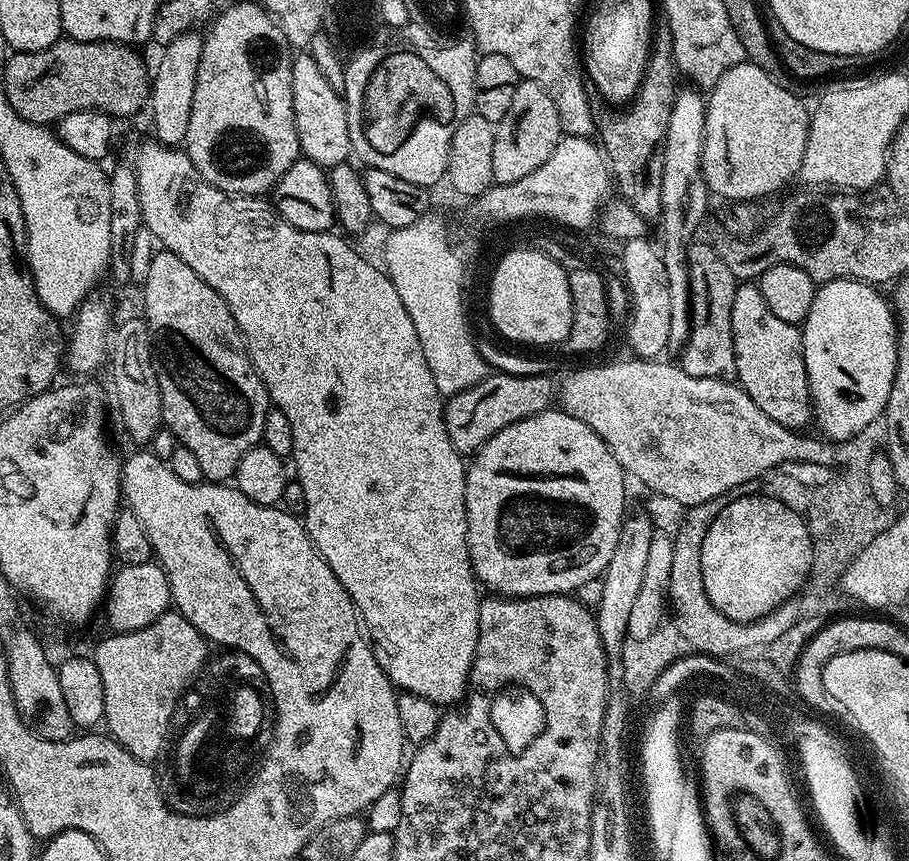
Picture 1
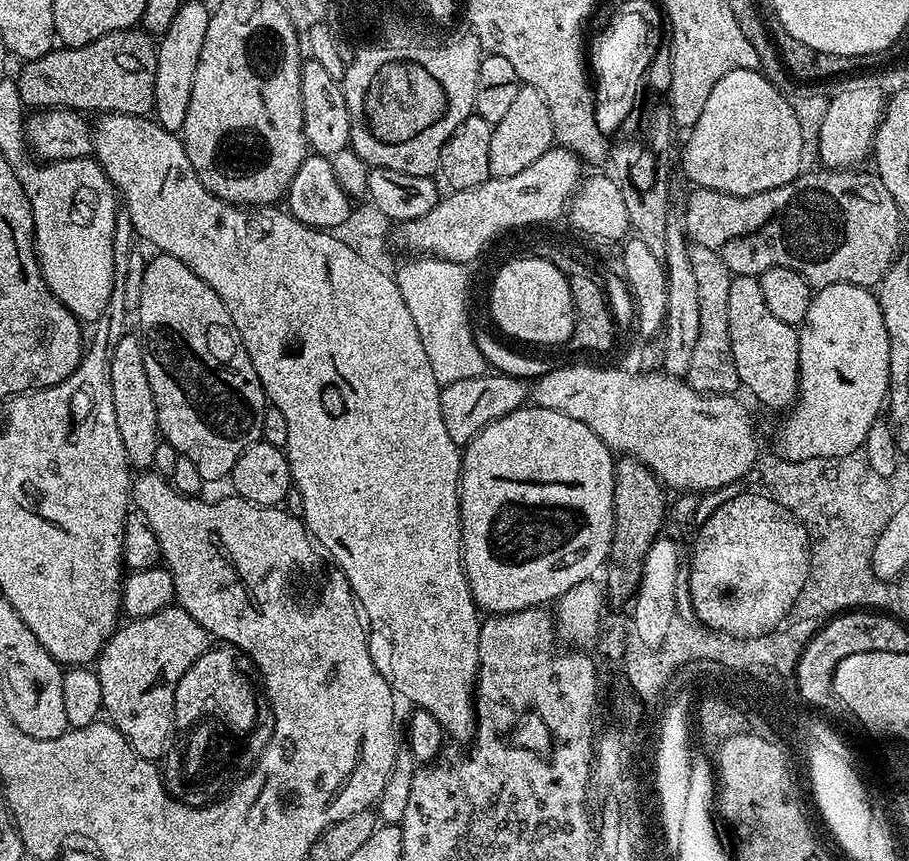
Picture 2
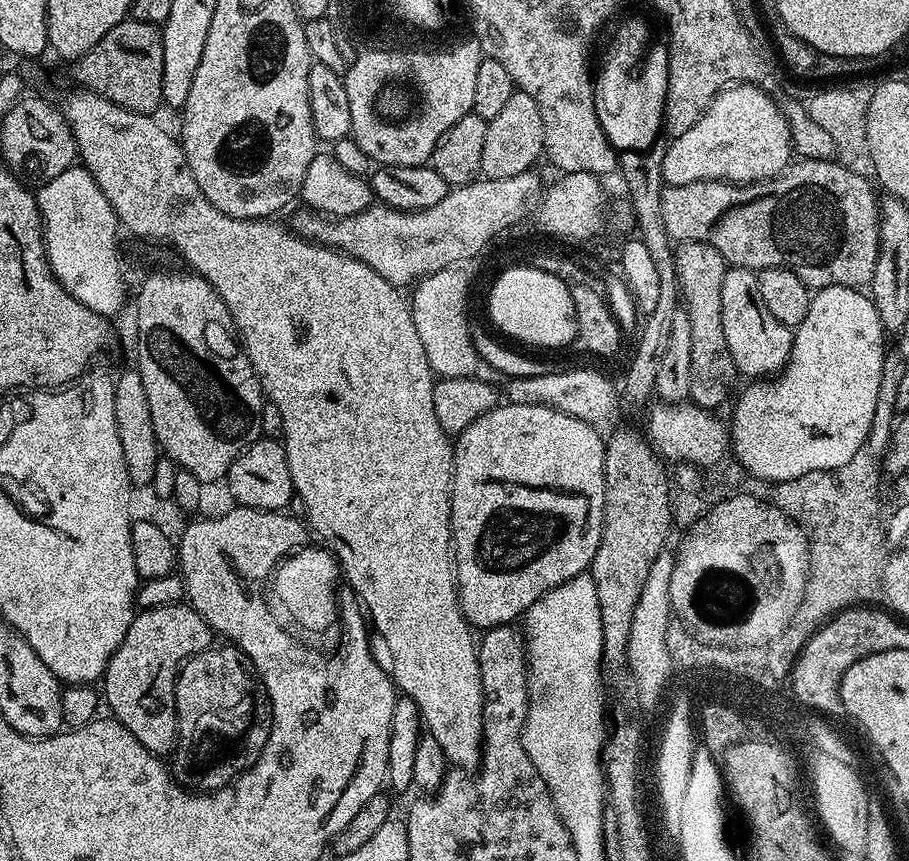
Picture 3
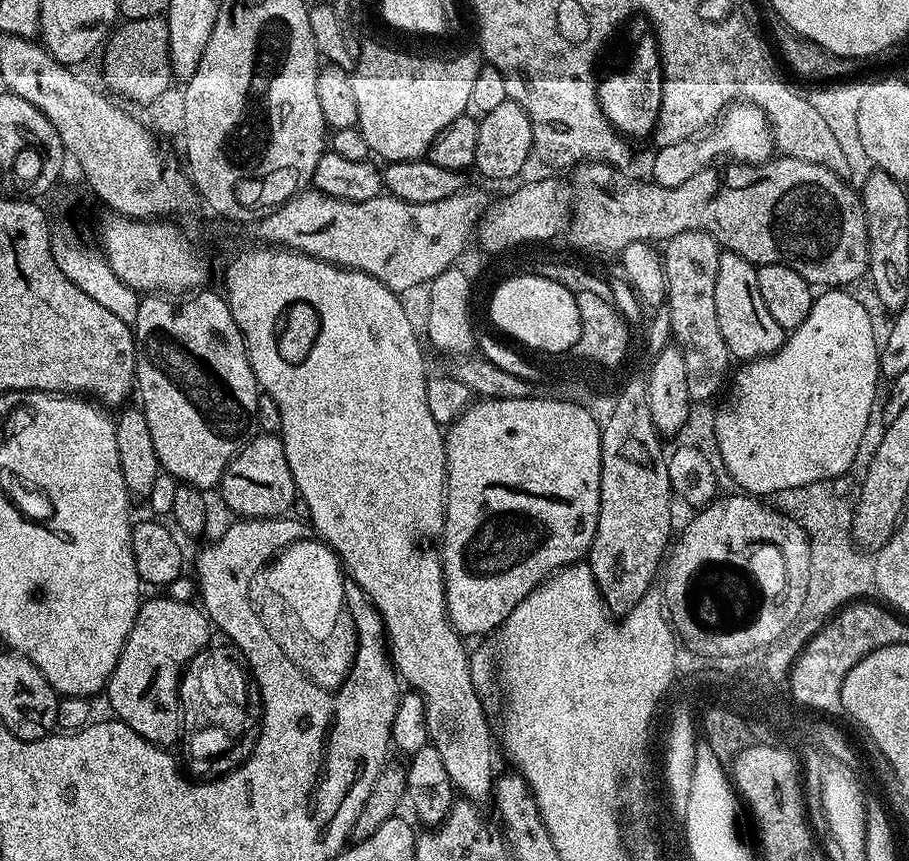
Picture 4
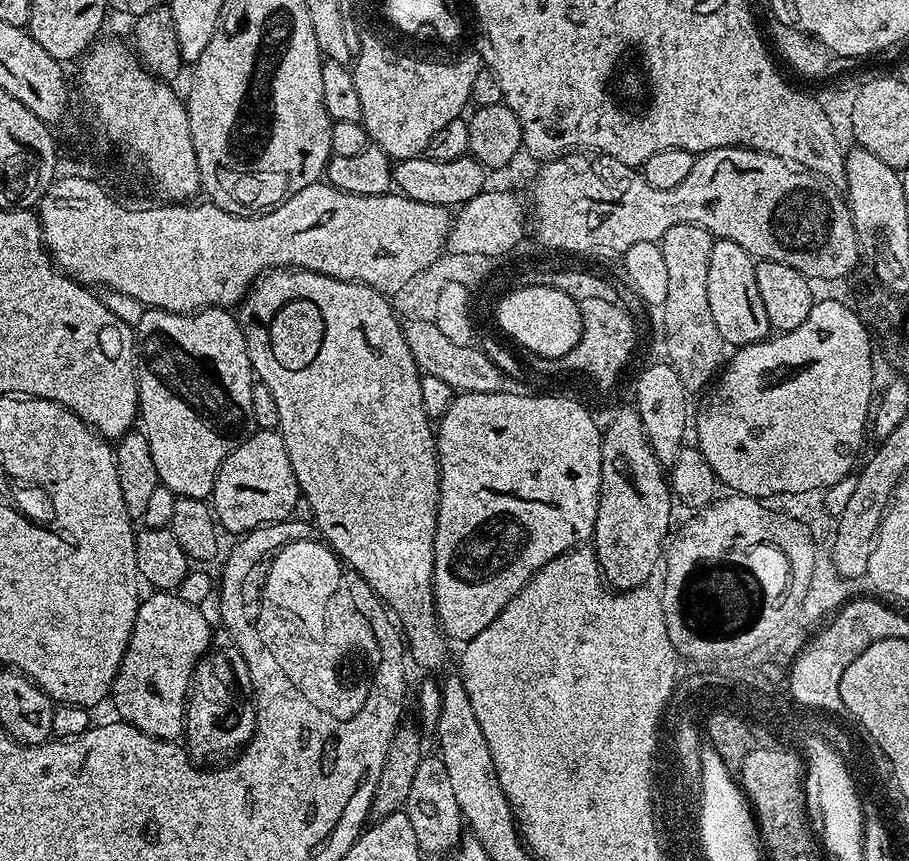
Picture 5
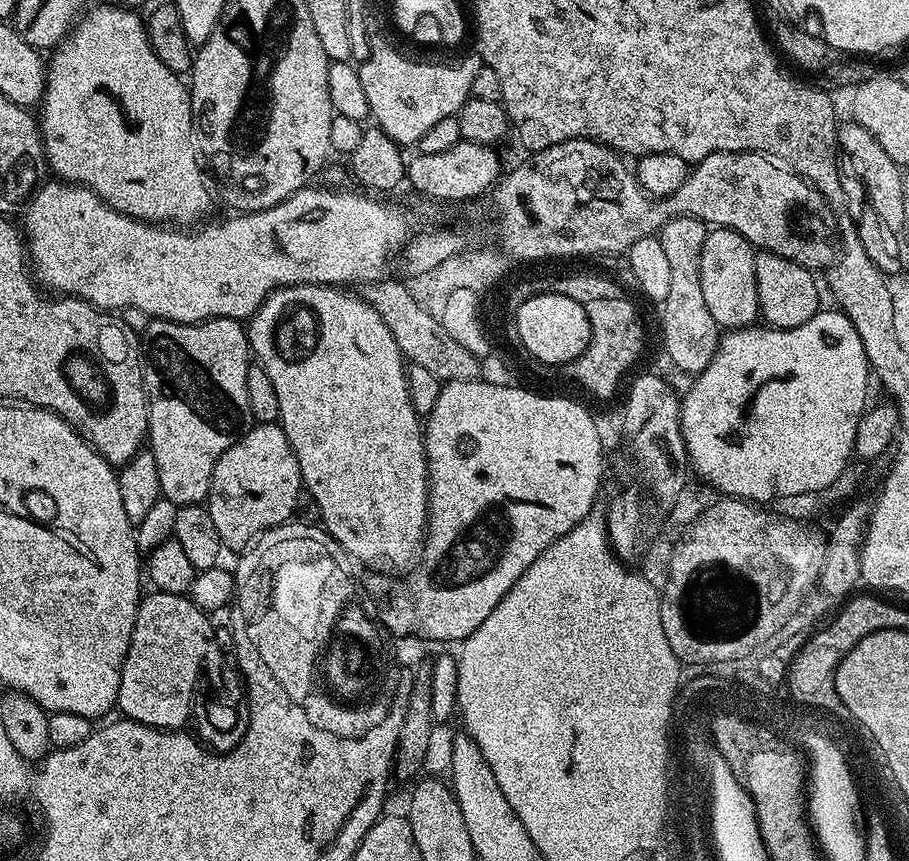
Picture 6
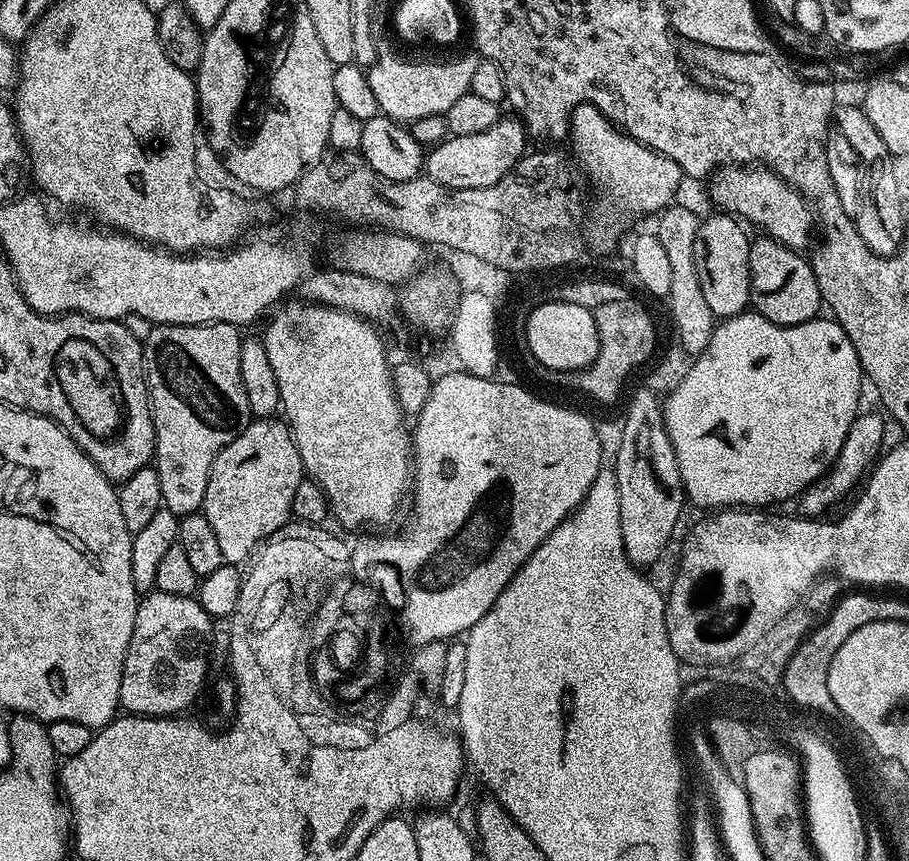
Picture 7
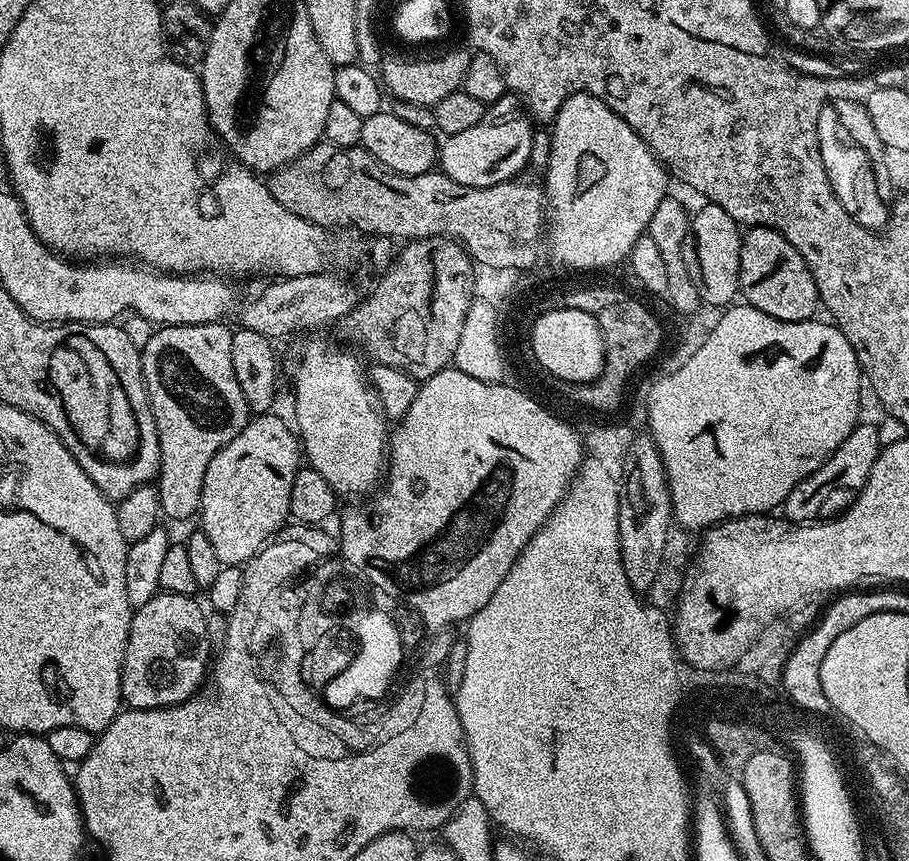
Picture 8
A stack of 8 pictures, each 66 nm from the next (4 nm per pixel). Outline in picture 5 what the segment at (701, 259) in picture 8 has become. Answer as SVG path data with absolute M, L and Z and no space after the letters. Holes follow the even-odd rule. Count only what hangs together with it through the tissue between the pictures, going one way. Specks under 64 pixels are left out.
M713 239L710 250L710 271L706 278L706 295L710 301L710 314L714 318L714 326L718 326L718 334L722 334L725 345L753 344L759 340L768 339L773 331L770 318L766 318L766 306L762 306L762 294L758 294L756 266L757 261L746 250L742 250L742 246L738 246L738 242Z

